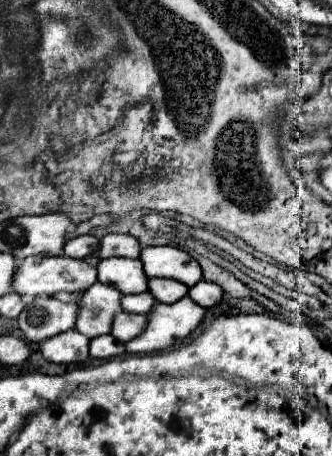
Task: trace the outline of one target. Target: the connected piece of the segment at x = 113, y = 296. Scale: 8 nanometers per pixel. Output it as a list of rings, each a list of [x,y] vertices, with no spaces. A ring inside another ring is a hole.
[[[95,283],[81,293],[75,329],[89,339],[111,331],[113,317],[121,311],[121,293],[105,283]]]

